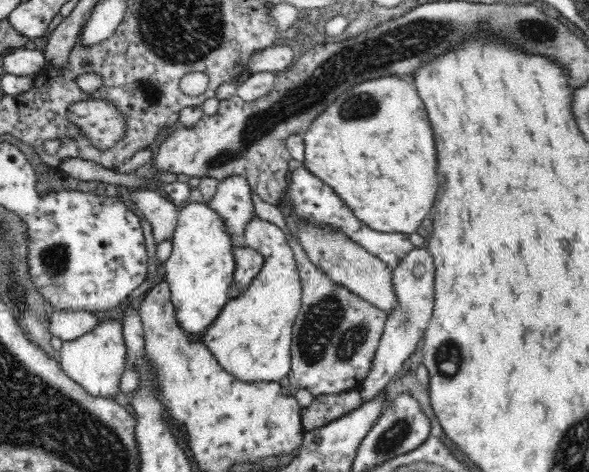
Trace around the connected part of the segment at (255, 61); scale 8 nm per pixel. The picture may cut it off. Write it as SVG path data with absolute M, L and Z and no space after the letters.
M286 43L267 47L251 55L245 68L245 74L257 72L281 72L293 64L293 48Z

